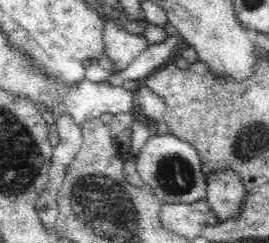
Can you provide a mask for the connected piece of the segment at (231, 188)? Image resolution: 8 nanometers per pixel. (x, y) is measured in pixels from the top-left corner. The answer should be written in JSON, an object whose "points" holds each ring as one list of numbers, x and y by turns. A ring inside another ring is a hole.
{"points":[[219,170,207,176,207,204,217,222,237,220,247,196,245,182,233,170]]}

